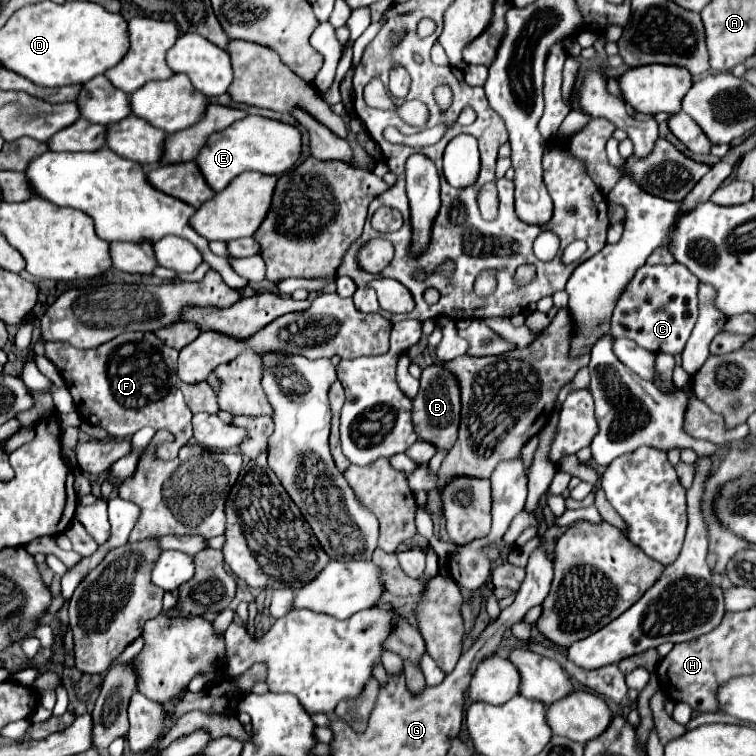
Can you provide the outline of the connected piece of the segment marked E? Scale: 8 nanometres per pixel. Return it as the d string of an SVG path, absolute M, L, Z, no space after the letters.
M247 115L231 123L227 129L219 133L211 133L211 139L199 151L195 163L203 169L203 177L215 191L223 191L231 179L241 175L243 171L259 171L265 175L283 175L289 171L301 155L301 133L297 127L265 119L259 115Z

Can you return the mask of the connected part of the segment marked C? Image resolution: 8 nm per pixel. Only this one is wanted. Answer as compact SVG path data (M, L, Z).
M643 265L621 295L613 319L611 335L627 337L651 353L681 355L697 321L699 279L683 265Z

